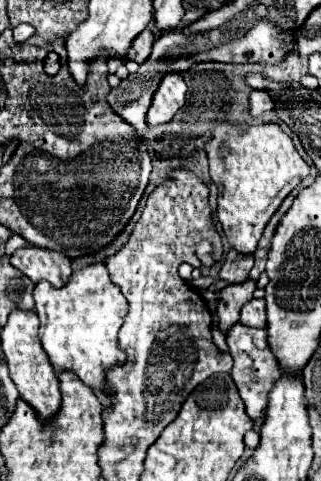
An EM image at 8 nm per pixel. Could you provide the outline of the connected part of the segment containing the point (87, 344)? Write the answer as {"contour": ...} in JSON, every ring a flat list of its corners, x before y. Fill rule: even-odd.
{"contour":[[95,262,89,264,81,270,75,270,71,274,71,280,63,286,63,288,55,288,51,284,47,284,47,280,41,280,35,286,33,292,35,298,35,312,41,320,39,326,39,338,41,344,55,368,55,372,63,372,63,370,71,370,75,372,87,386,91,388,103,388,105,382,105,370,113,364,121,364,125,362,127,356,123,356,123,352,117,348,117,332,123,324,123,318,127,314,127,300,121,292,121,288,117,284,111,282,107,266,103,262]]}

